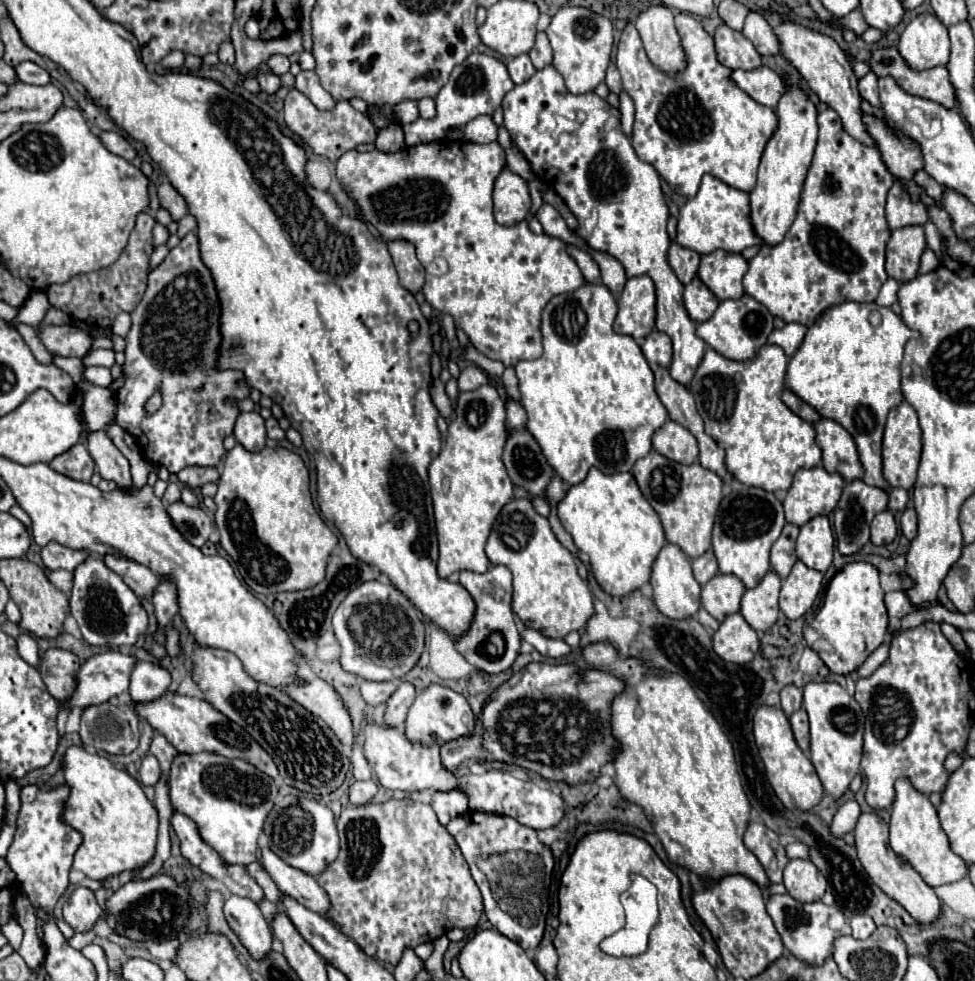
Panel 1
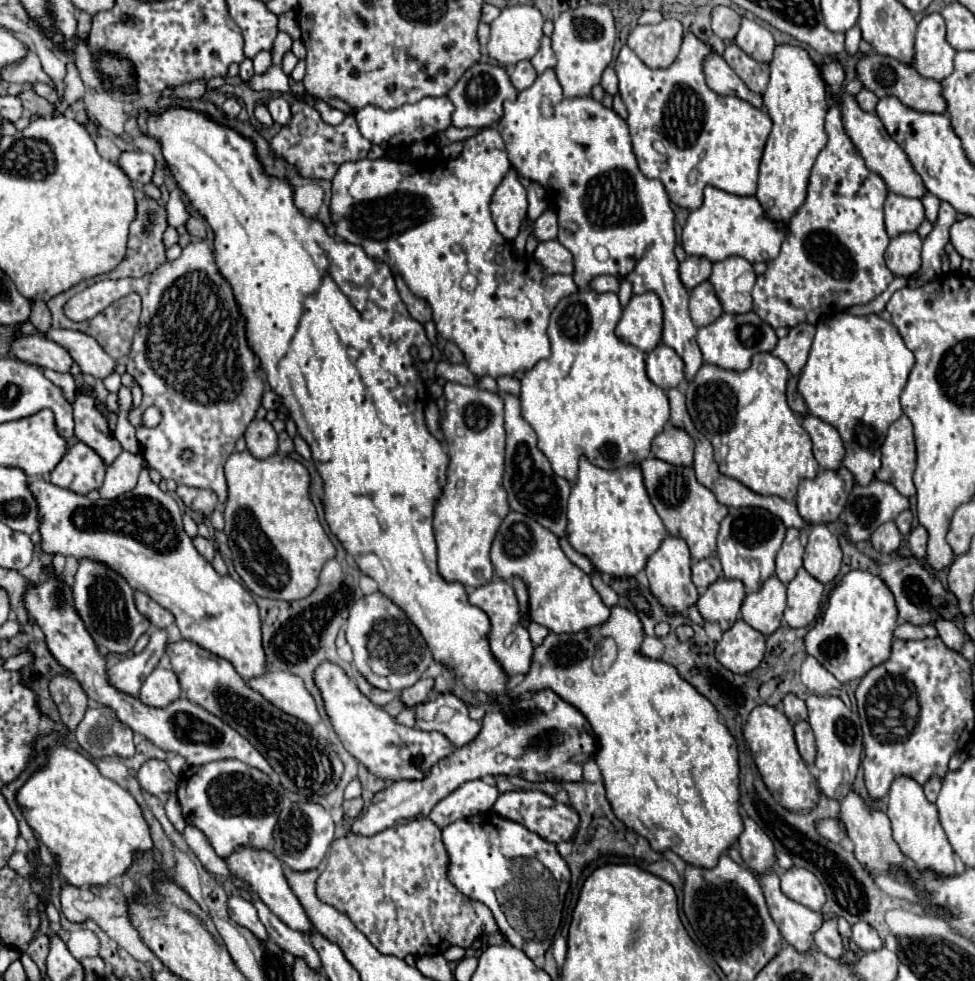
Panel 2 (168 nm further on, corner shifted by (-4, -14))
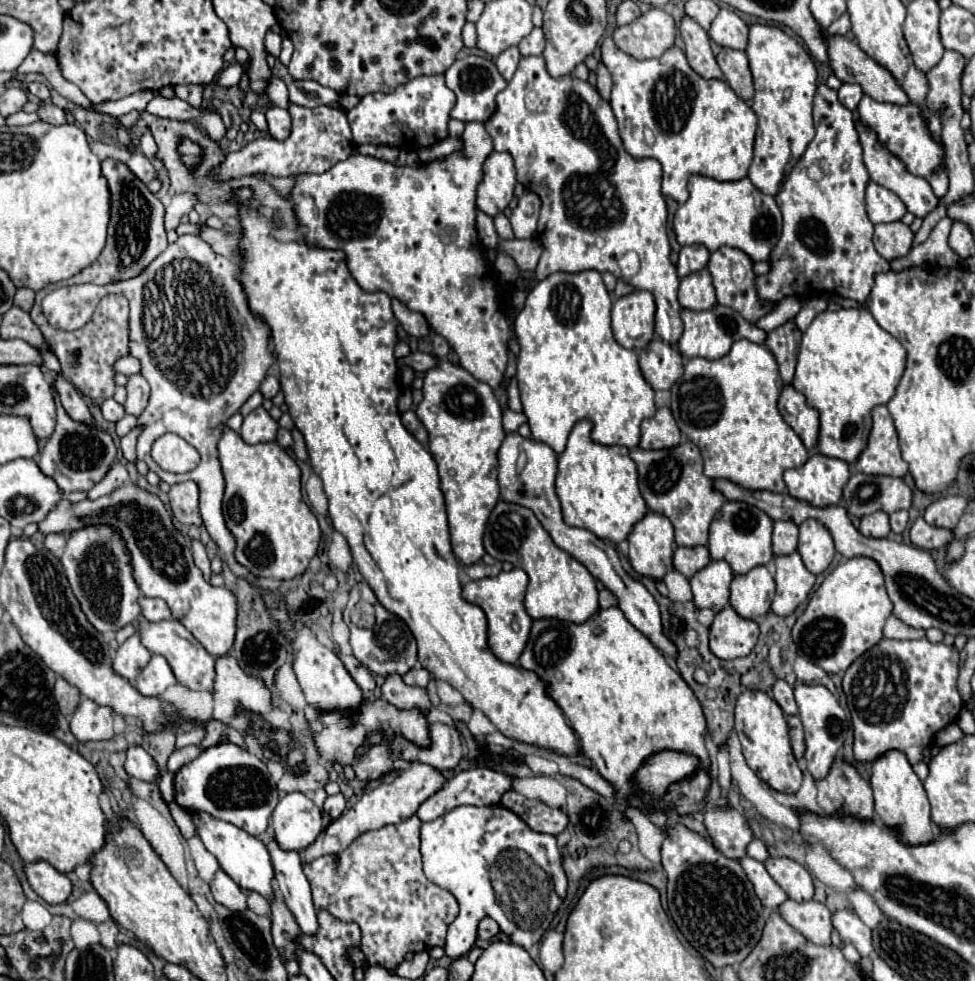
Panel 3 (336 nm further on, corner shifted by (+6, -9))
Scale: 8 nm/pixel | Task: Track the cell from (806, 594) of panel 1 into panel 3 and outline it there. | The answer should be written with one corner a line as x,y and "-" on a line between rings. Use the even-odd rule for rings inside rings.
797,551
787,557
775,557
775,567
777,567
777,593
771,611
779,617
787,617
801,603
807,601
815,585
815,575
811,575
805,569

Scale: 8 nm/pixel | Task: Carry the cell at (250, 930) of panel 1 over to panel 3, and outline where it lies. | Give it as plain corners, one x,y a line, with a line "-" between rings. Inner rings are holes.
219,871
211,883
211,893
215,897
215,901
223,907
227,907
229,911
235,913
243,913
247,909
247,895
243,893
243,889
223,871

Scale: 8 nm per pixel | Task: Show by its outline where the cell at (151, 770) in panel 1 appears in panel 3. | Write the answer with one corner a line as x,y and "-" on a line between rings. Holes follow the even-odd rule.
139,745
127,749
127,761
125,761
125,771
129,777
135,777
145,783
157,783
161,779
159,765
155,759

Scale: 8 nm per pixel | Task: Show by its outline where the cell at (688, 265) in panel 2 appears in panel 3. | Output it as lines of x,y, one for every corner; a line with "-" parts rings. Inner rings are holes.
689,245
681,247
679,261
677,261
677,275
683,279
695,271
701,271
709,261
709,251
703,245

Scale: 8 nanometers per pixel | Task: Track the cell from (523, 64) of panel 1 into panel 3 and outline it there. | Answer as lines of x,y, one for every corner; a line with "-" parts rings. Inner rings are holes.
509,47
499,57
495,57
495,65
505,81
511,81
511,77
515,75
515,71
519,67
519,61
521,61
521,55
519,55
517,47

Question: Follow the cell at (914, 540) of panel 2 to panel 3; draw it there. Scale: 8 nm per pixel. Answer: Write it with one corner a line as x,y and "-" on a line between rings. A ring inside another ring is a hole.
919,517
913,525
911,525
911,531
909,531
909,539
915,547
919,549
939,549
939,547
945,547
949,541
951,541
953,533
949,529
939,529
939,527
933,527
929,523
925,523
923,517

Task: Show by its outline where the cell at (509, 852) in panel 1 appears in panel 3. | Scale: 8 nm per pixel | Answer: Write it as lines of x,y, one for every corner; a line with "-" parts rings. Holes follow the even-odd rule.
501,805
489,807
455,807
443,817
423,823
421,827
421,855
423,855
423,871
429,881
451,891
459,901
459,915
449,925
445,953
453,959
469,953
477,939
477,925
483,917
493,917
501,931
523,949
531,949
541,941
543,933
549,929
549,923
561,905
567,889
567,877
561,867
561,853
553,835
535,833
527,827
523,819
519,819
513,811

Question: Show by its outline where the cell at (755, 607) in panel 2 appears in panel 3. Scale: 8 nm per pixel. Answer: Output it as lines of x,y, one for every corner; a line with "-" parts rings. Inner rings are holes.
759,565
751,569
747,575
735,575
731,583
731,607
743,619
759,619
765,617
771,609
775,597
775,581
771,573

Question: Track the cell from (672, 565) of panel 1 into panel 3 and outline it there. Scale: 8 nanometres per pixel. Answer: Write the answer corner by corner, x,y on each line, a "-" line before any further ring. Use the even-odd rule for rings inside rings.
649,511
629,535
629,561
639,575
661,581
673,571
673,525
665,515

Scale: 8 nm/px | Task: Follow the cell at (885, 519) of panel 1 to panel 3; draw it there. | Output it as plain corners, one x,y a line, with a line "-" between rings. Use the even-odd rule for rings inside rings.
875,511
871,515
865,515
861,519
861,525
859,525
859,531
865,535
865,537
875,537
875,539
883,539
889,535
889,515
883,513
883,511

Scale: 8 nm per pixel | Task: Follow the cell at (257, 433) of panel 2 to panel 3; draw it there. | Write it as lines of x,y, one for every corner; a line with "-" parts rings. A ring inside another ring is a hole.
257,407
255,411
251,411
241,425
241,439
249,445
257,445
257,443
265,443
265,441
273,441
277,435
277,421
271,419
271,415
263,409

